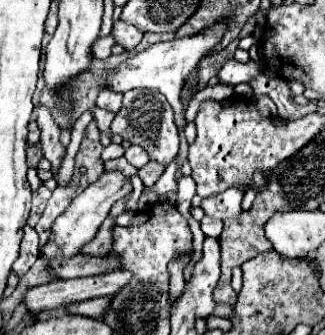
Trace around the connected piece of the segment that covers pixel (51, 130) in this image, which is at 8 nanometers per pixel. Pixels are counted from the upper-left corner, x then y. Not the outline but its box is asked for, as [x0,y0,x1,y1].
[34,105,66,171]

